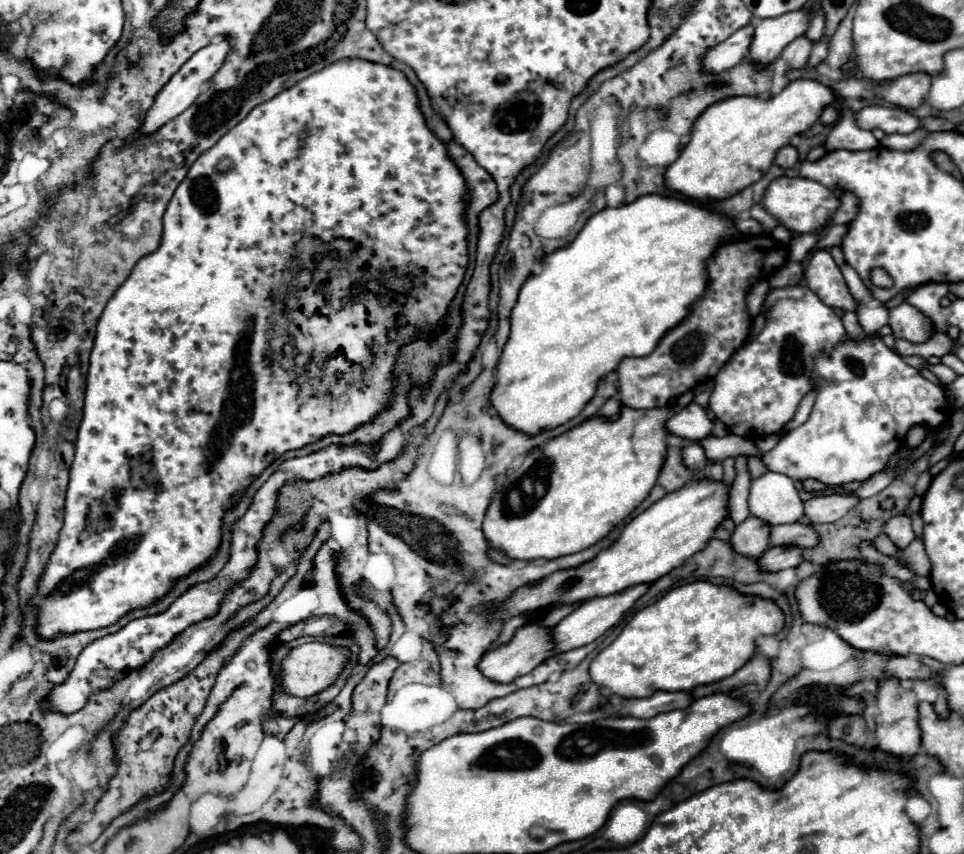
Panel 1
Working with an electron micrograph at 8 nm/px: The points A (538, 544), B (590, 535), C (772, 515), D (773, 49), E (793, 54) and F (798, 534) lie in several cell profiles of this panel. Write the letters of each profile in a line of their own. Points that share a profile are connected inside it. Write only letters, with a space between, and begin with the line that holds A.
A B
C
D
E
F

